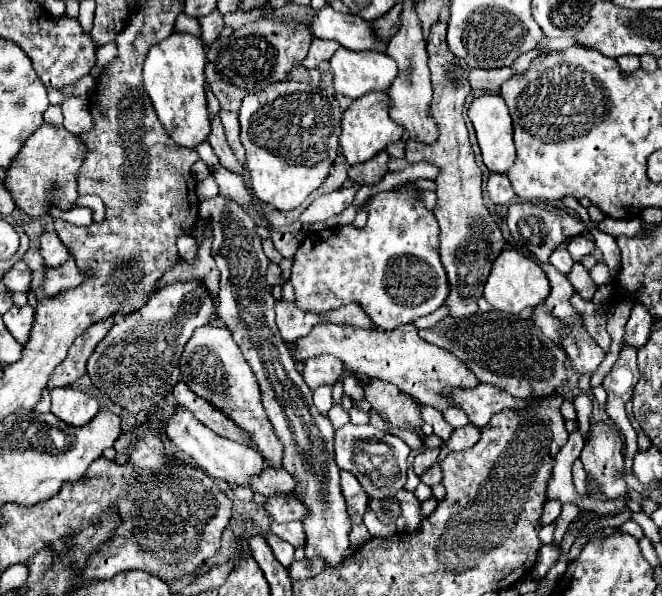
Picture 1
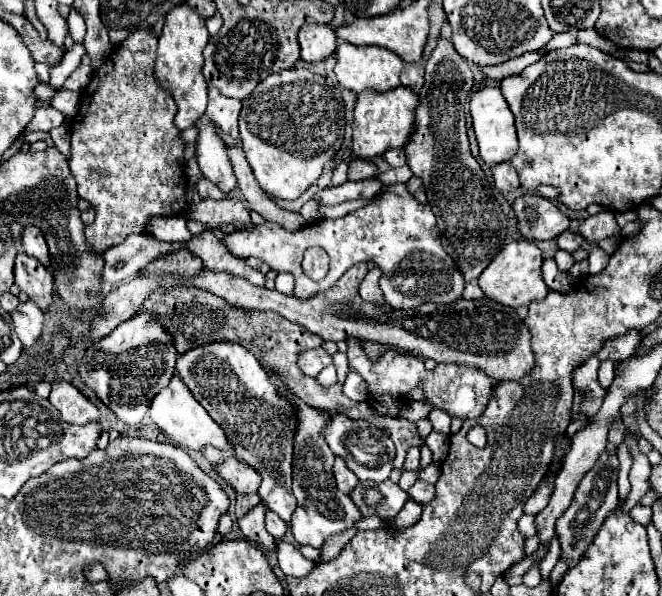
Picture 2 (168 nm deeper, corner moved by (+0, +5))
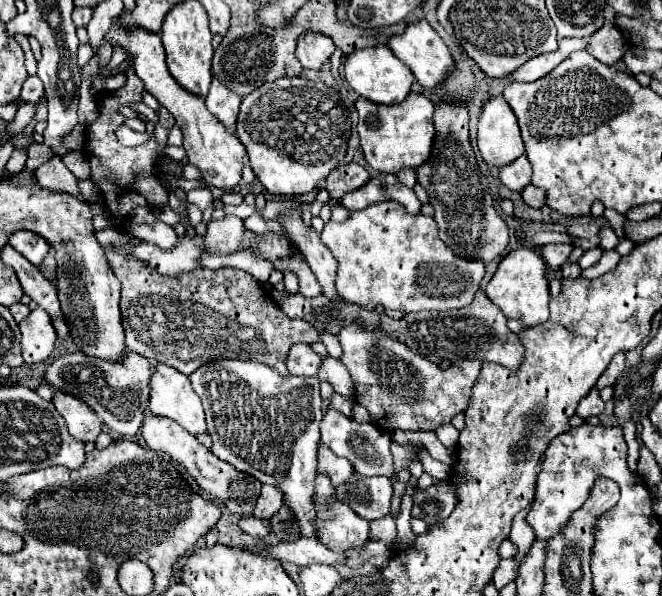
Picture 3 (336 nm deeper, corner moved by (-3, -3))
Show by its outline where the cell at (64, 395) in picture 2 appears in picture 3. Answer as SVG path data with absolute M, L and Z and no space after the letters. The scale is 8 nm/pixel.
M55 392L53 396L53 404L55 410L65 418L69 434L81 442L95 442L99 432L101 432L101 422L95 416L95 412L83 404L83 400L63 394L63 392Z

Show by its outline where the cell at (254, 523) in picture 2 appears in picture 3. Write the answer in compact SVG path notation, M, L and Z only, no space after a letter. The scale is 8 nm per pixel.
M263 484L263 490L261 490L261 496L257 498L257 504L255 504L255 510L253 510L253 518L271 518L279 512L279 508L283 506L283 496L279 496L279 490L277 488L271 488L267 484Z

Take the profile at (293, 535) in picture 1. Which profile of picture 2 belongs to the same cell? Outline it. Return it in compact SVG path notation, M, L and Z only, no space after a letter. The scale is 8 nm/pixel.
M266 512L266 530L274 536L274 538L282 538L286 532L286 522L282 522L274 512Z

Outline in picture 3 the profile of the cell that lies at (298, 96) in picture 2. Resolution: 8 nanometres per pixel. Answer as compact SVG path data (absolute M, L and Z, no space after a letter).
M283 76L243 98L237 136L247 148L255 176L269 194L301 196L315 190L343 162L351 136L351 120L335 88L303 76Z

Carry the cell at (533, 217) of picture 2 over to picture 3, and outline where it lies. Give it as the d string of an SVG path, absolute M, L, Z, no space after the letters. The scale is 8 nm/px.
M527 186L523 192L521 192L521 196L523 196L523 202L527 204L527 206L531 206L531 208L543 208L545 206L545 196L543 196L543 190L541 188L535 188L535 186Z

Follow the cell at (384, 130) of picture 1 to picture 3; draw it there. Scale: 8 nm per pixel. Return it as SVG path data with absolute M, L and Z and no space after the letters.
M409 92L407 98L393 106L381 106L365 98L357 98L359 138L367 164L379 172L397 172L399 168L417 168L429 158L433 144L433 102L425 94Z

